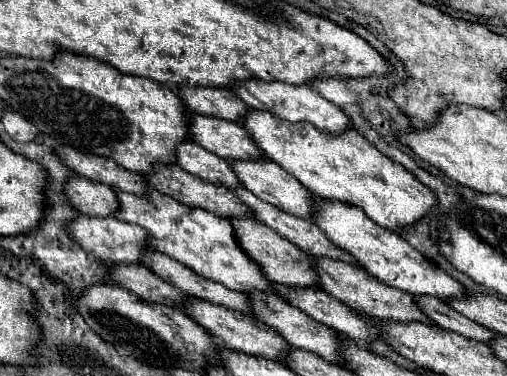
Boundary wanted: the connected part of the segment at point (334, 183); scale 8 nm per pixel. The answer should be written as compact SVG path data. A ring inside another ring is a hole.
M250 109L240 125L244 125L246 133L264 151L266 159L278 163L314 195L360 207L372 221L386 229L406 227L436 205L436 197L428 187L400 163L382 155L354 129L342 133L342 137L334 137L332 133L322 133L322 129L314 129L310 123L288 123L260 109Z

